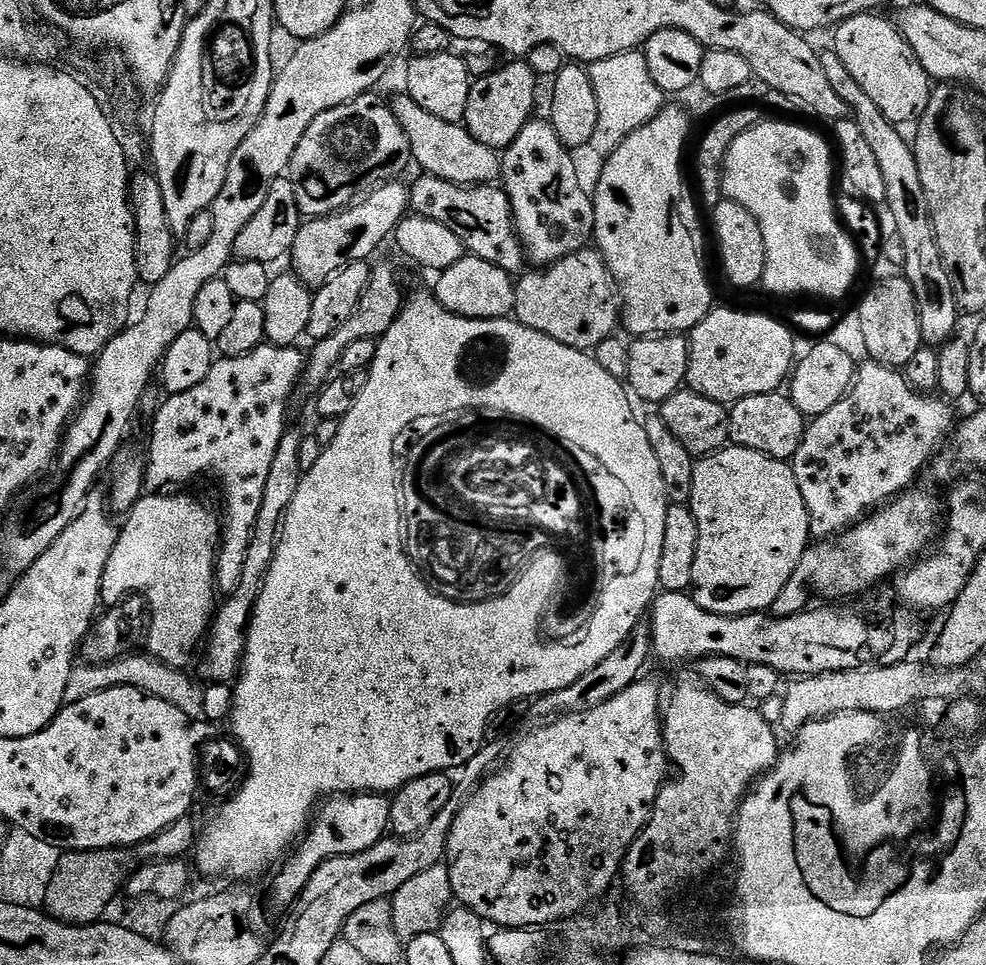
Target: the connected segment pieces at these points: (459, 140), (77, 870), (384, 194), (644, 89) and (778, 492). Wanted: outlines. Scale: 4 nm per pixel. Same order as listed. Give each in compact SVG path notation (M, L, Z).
M406 94L391 97L392 113L398 118L400 125L406 130L406 138L410 142L412 159L421 173L437 176L451 184L491 184L502 176L502 160L497 149L478 142L469 134L463 123L451 124L442 122L442 118L434 118L434 114L422 110L414 98Z
M104 849L96 852L63 853L48 886L45 911L60 923L92 924L101 921L128 877L140 866L137 849Z
M389 182L382 184L378 188L372 189L359 202L353 203L347 208L333 212L330 216L318 216L308 218L301 223L298 230L298 238L294 238L294 246L290 253L292 260L291 271L300 279L303 284L315 290L321 288L325 282L334 274L338 274L346 266L354 262L368 262L373 258L372 255L384 244L384 239L391 237L400 221L410 212L410 188L404 182Z
M640 50L614 54L614 58L594 62L588 68L588 77L594 86L594 98L598 98L598 126L590 148L600 158L607 158L627 136L649 124L659 114L665 107L666 94L650 76L650 66Z
M725 446L718 452L699 457L694 466L694 486L690 507L698 522L698 554L694 558L694 578L690 592L698 602L698 606L702 606L702 610L710 610L710 614L722 614L723 616L751 616L754 612L767 613L778 598L778 594L782 594L786 582L790 582L794 570L798 570L798 562L802 562L802 554L810 546L806 502L802 502L802 490L798 490L798 478L794 478L791 463L775 460L766 454L758 454L758 450L735 446Z

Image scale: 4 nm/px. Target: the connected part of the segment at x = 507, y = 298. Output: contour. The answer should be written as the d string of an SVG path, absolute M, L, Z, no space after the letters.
M466 254L454 266L439 273L434 287L436 301L448 312L471 320L502 320L513 315L516 307L516 285L513 277L498 266L477 256Z

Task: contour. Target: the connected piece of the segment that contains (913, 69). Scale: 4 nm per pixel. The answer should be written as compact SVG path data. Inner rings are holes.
M865 14L843 20L835 29L834 35L836 35L834 51L838 58L842 58L843 64L857 80L858 86L862 86L862 90L866 90L868 97L878 105L878 110L882 110L882 114L886 114L886 118L897 126L905 126L904 124L908 123L911 125L919 121L920 115L926 110L926 102L930 102L934 84L918 62L914 50L910 50L908 40L902 35L899 27L893 21L891 24L890 21L883 20L880 14Z

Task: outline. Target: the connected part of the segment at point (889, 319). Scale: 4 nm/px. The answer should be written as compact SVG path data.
M903 276L888 278L874 287L857 307L861 316L868 358L873 363L901 369L924 346L913 287Z

